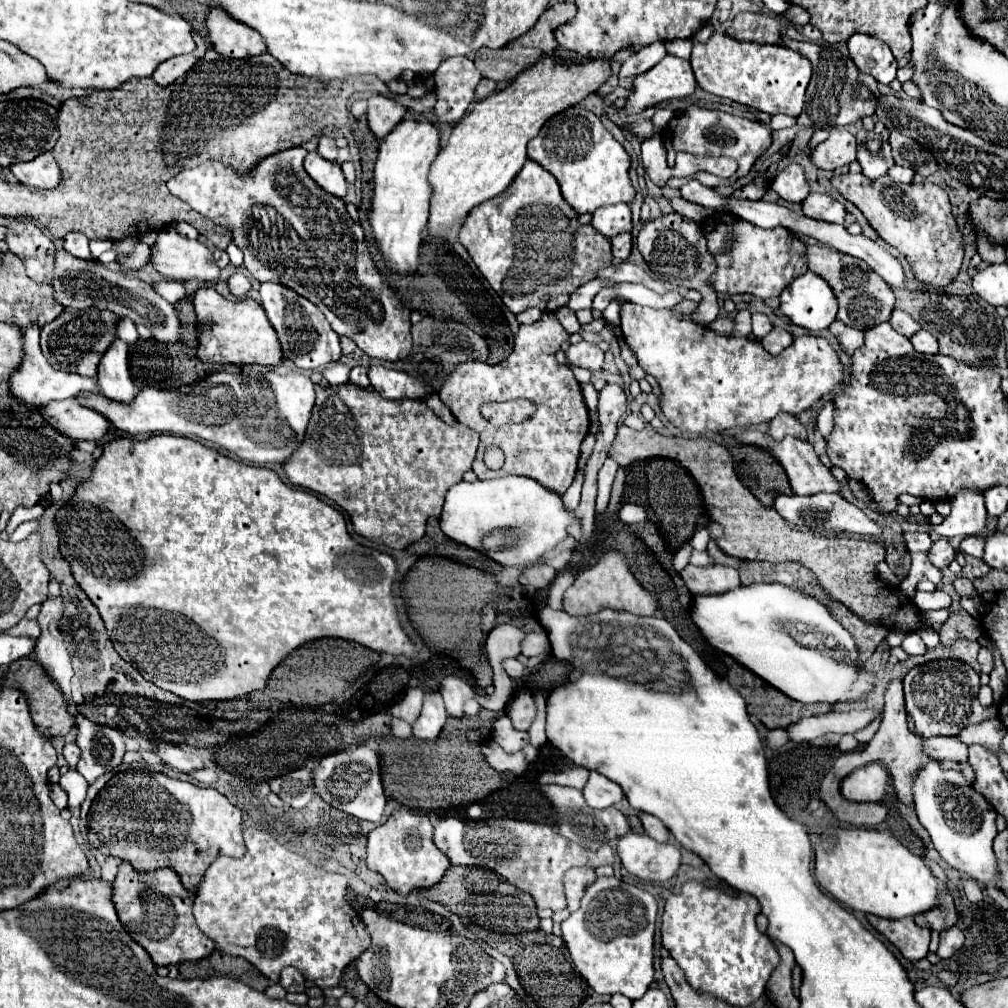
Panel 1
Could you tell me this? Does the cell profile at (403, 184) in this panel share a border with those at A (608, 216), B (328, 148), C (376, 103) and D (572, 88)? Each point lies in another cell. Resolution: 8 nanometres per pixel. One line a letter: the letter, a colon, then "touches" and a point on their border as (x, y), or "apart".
A: apart
B: apart
C: touches (393, 127)
D: touches (431, 191)

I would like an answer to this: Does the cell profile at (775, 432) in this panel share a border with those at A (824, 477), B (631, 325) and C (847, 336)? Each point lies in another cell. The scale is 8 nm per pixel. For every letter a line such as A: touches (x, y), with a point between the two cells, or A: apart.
A: touches (785, 436)
B: touches (780, 412)
C: apart

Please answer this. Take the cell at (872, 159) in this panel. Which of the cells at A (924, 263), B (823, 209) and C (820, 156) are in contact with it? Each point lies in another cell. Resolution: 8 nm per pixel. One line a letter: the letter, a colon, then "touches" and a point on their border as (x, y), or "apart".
A: touches (874, 178)
B: apart
C: touches (856, 148)

